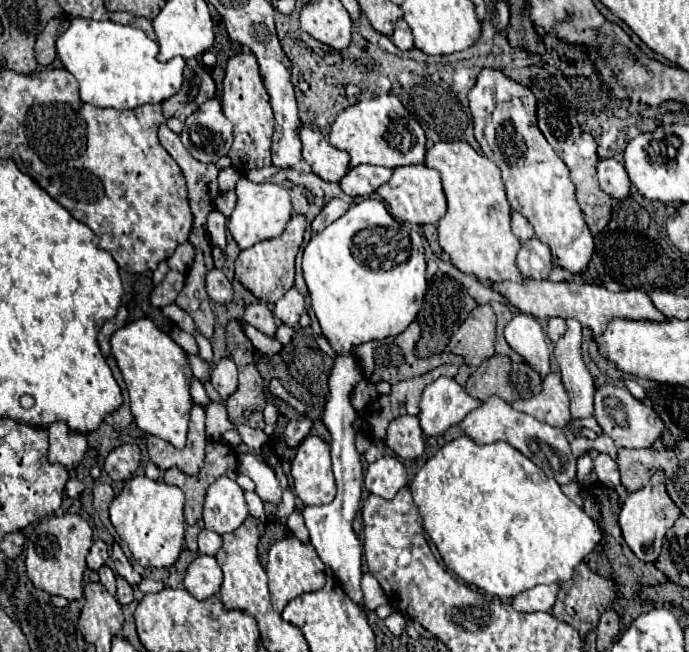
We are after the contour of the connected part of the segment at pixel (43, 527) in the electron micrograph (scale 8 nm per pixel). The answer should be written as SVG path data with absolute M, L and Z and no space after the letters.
M67 512L63 516L49 516L41 520L27 532L25 540L27 576L39 590L55 596L65 596L67 600L79 600L83 596L83 572L87 568L85 556L89 554L91 542L93 530L79 514Z

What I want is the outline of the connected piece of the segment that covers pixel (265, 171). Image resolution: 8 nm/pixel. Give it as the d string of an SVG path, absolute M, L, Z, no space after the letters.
M267 166L267 168L255 168L255 170L249 170L249 172L245 174L245 178L247 178L247 180L251 180L251 182L263 182L263 180L267 180L269 176L273 176L275 172L279 172L275 166Z

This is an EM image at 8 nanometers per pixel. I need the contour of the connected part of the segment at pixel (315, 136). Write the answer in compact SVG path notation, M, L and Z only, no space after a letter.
M301 126L299 134L303 142L303 158L311 170L325 182L341 182L349 172L349 154L331 146L319 130Z

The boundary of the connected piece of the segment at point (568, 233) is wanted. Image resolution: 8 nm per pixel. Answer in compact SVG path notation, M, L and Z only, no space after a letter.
M483 68L469 92L469 110L473 114L475 138L483 154L493 160L503 174L511 208L533 224L537 238L553 250L557 266L573 274L583 272L595 250L593 234L575 202L569 168L537 128L535 94L501 70Z

